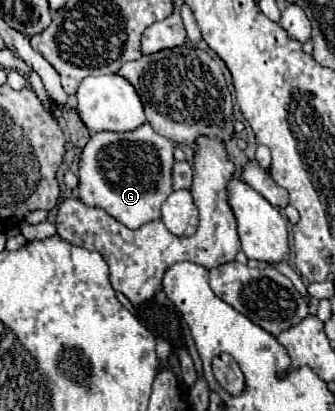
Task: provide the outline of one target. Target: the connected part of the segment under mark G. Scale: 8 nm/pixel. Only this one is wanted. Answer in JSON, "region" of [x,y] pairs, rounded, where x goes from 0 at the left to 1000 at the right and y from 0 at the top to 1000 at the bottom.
{"region":[[[442,297],[394,321],[287,321],[239,375],[239,487],[310,506],[382,555],[418,555],[478,530],[478,501],[507,477],[519,345],[478,331]]]}

